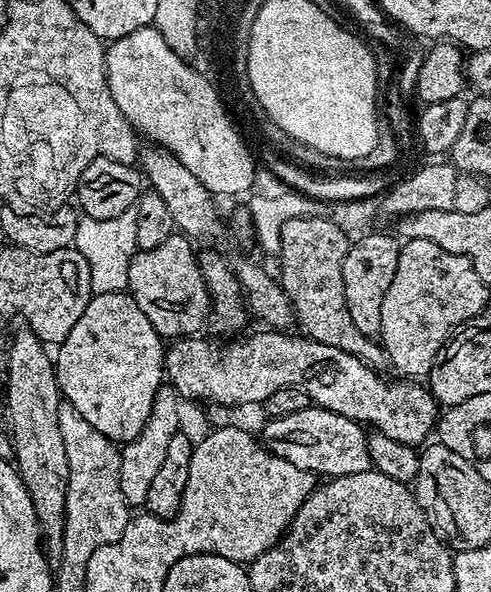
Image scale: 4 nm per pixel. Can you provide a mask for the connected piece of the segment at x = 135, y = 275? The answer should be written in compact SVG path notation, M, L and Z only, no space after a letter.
M173 233L154 249L137 250L136 256L130 261L127 294L131 295L133 301L138 305L138 309L142 309L142 313L146 313L146 321L150 321L150 325L154 325L156 332L168 341L195 336L199 332L196 330L203 323L205 326L210 319L210 300L206 281L202 277L198 251L192 247L195 247L193 240L188 236Z

